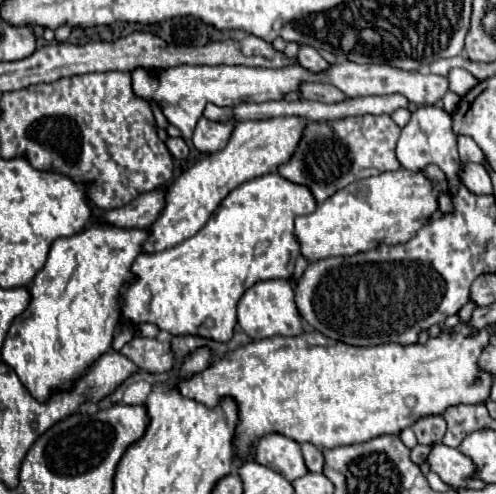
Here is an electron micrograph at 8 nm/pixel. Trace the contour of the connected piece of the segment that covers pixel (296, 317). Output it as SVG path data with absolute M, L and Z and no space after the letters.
M262 280L244 292L238 302L238 324L252 338L272 336L298 336L302 334L302 318L294 304L294 290L288 280Z

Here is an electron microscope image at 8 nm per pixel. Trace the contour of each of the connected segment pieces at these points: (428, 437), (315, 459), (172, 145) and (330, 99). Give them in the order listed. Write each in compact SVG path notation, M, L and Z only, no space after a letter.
M424 416L412 426L418 444L436 444L442 442L446 434L446 420L442 416Z
M304 442L304 444L302 444L302 456L304 456L306 468L308 468L310 472L322 472L324 456L322 456L322 450L320 450L320 448L316 448L314 444Z
M168 138L166 140L166 148L178 160L184 160L188 156L188 146L186 146L186 142L182 138Z
M304 84L300 88L300 94L306 100L318 100L318 102L324 102L324 104L334 104L334 102L346 100L346 96L330 84Z

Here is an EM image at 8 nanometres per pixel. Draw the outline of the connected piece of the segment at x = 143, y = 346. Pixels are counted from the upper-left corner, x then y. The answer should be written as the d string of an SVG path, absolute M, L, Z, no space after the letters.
M134 336L120 350L128 360L132 360L140 370L146 372L166 372L172 368L174 358L168 342L160 342L156 338Z

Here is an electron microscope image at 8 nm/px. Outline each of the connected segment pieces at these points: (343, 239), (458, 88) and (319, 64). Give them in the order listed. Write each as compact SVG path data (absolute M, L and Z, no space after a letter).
M406 168L352 182L350 186L346 186L346 190L338 190L338 194L330 196L322 204L318 204L316 212L296 218L296 236L302 246L302 256L306 256L308 262L316 262L316 260L322 260L328 256L352 256L358 252L372 250L380 244L396 246L396 244L408 242L410 238L414 238L414 234L422 226L426 226L430 222L430 216L438 210L440 194L446 194L446 192L440 192L436 188L436 184L430 182L424 172L410 172Z
M452 68L446 78L448 78L448 84L450 84L448 88L450 88L454 94L458 94L458 96L468 94L468 90L478 84L478 80L476 80L468 70L464 70L464 68Z
M300 46L298 48L298 62L312 72L320 72L320 70L328 68L328 62L312 46Z

